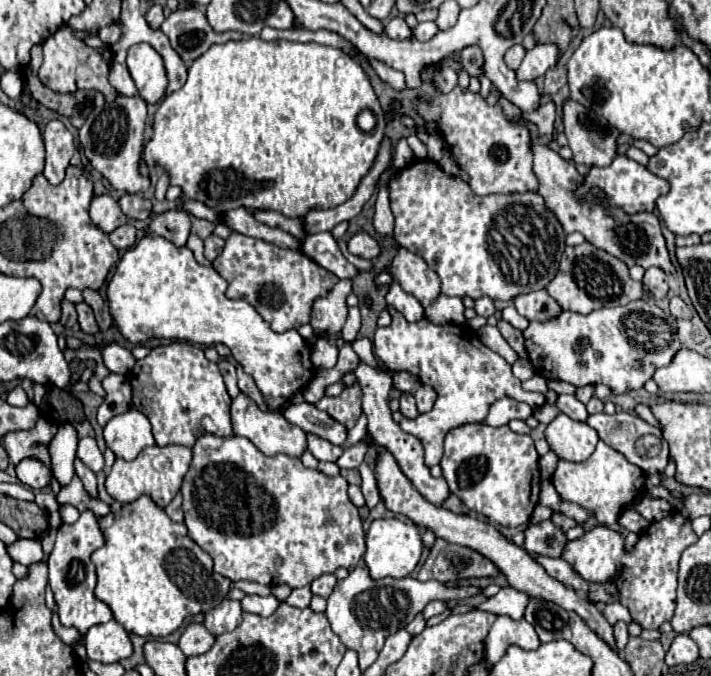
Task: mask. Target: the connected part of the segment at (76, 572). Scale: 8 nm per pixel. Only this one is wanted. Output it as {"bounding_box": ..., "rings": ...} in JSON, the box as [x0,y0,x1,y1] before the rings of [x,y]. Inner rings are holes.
{"bounding_box":[47,509,113,635],"rings":[[[85,509],[77,523],[59,527],[55,549],[53,549],[49,563],[47,563],[49,585],[55,595],[61,623],[65,627],[75,627],[81,635],[85,635],[93,625],[107,623],[109,619],[113,619],[111,609],[93,595],[95,585],[97,585],[97,577],[95,577],[95,565],[91,563],[91,553],[95,549],[99,549],[103,543],[105,543],[105,539],[103,539],[99,525],[97,525],[97,517],[93,515],[93,511]]]}

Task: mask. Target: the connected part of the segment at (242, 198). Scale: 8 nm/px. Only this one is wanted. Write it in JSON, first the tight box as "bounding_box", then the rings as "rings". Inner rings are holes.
{"bounding_box":[145,37,385,218],"rings":[[[247,37],[241,41],[227,41],[223,45],[211,45],[197,61],[193,61],[193,65],[189,67],[187,83],[179,91],[167,95],[155,113],[153,137],[145,145],[145,161],[149,165],[165,167],[169,171],[171,185],[179,185],[183,189],[181,193],[183,197],[201,201],[211,209],[219,209],[219,211],[237,209],[237,207],[271,209],[271,211],[283,213],[285,217],[296,218],[304,216],[311,209],[331,209],[347,201],[357,191],[357,185],[365,177],[365,173],[369,173],[369,169],[373,167],[383,135],[385,135],[383,109],[373,93],[373,87],[361,63],[353,59],[349,53],[345,53],[343,49],[335,49],[335,47],[327,47],[319,43],[295,43],[295,41],[285,41],[285,39],[267,43],[259,37]],[[363,109],[373,109],[375,113],[377,127],[371,133],[365,133],[357,127],[357,115]]]}

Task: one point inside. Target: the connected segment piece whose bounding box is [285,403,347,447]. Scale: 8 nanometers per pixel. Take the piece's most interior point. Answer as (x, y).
(307, 417)

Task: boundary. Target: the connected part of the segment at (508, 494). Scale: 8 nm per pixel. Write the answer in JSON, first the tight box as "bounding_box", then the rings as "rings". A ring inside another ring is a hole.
{"bounding_box":[441,423,539,527],"rings":[[[475,423],[475,425],[463,425],[463,427],[459,427],[459,429],[453,429],[453,431],[449,431],[447,433],[447,437],[445,437],[445,453],[443,453],[443,459],[441,459],[441,469],[443,469],[443,477],[445,477],[445,481],[447,481],[447,485],[449,485],[449,491],[451,493],[455,493],[471,511],[475,511],[475,513],[479,513],[479,515],[485,515],[489,521],[493,521],[493,523],[497,523],[497,525],[503,525],[503,527],[521,527],[521,525],[525,525],[527,521],[529,521],[529,517],[531,517],[531,513],[533,513],[533,507],[535,507],[535,503],[537,503],[537,497],[539,497],[539,455],[537,455],[537,451],[535,451],[535,445],[533,445],[533,439],[529,437],[529,435],[519,435],[519,433],[513,433],[507,425],[503,425],[503,427],[489,427],[489,425],[485,425],[485,423]],[[533,479],[535,479],[535,503],[531,501],[531,483],[533,483]]]}

